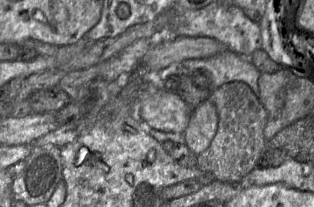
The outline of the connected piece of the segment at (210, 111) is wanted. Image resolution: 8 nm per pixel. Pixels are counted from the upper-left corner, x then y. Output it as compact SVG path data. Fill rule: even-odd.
M206 100L199 104L190 117L184 132L186 145L196 156L210 146L218 127L218 114L215 105Z

